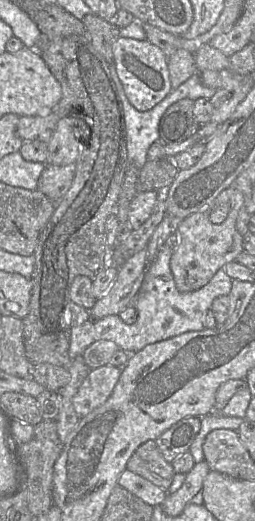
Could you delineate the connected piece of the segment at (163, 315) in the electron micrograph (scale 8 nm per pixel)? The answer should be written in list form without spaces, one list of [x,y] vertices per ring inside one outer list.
[[[164,245],[156,259],[148,265],[140,291],[133,304],[138,312],[138,318],[134,324],[125,323],[119,315],[108,315],[96,320],[90,318],[83,325],[71,328],[69,346],[71,360],[80,357],[87,347],[99,340],[113,341],[120,349],[131,354],[146,345],[205,328],[206,312],[211,309],[215,298],[229,295],[233,280],[222,268],[202,288],[191,292],[180,292],[175,285],[170,268],[172,254],[173,251]]]

